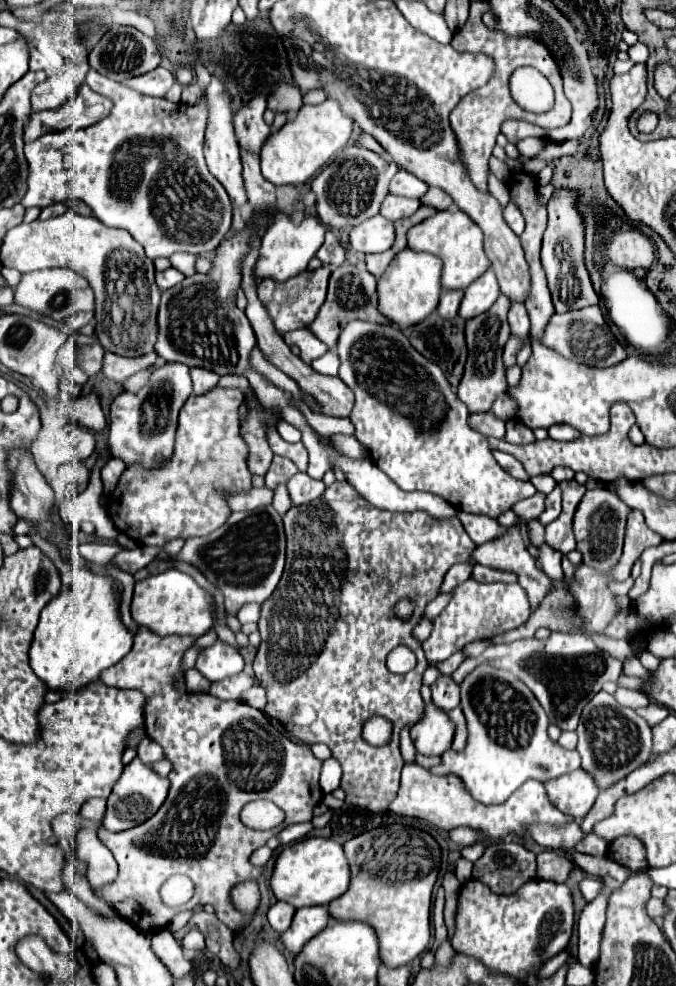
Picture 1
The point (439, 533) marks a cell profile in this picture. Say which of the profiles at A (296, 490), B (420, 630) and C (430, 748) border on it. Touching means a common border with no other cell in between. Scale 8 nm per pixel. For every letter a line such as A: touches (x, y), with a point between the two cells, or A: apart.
A: touches (311, 501)
B: touches (413, 635)
C: touches (424, 706)

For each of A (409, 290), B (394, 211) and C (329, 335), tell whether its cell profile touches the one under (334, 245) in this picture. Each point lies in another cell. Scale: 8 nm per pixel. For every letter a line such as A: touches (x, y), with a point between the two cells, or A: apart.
A: apart
B: apart
C: touches (341, 264)

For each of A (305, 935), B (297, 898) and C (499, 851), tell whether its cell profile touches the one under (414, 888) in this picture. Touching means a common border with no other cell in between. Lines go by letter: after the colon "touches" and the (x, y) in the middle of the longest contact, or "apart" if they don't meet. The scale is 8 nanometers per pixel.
A: touches (329, 912)
B: touches (350, 875)
C: apart

